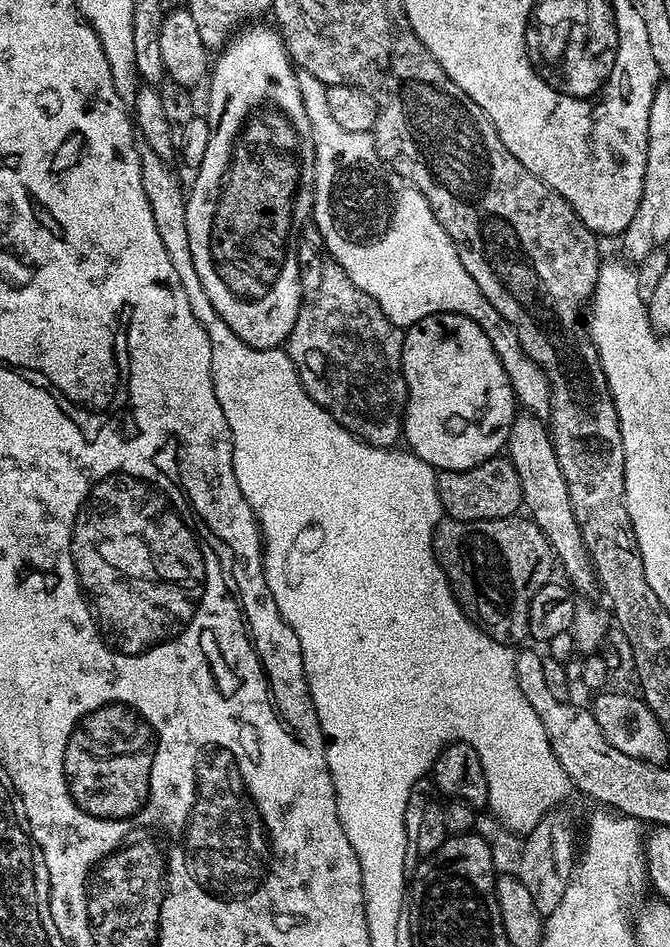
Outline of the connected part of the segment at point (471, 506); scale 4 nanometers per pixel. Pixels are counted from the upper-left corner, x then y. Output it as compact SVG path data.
M493 458L470 470L440 472L436 478L436 493L441 509L453 520L493 520L515 516L524 502L518 470L514 470L512 461L507 458Z

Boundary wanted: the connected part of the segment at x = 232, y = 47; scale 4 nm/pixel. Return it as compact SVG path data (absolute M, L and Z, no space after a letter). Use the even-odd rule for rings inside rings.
M252 22L247 26L241 27L224 45L220 56L215 57L214 63L210 68L210 79L207 81L208 86L208 112L206 111L206 119L210 126L210 142L206 146L206 155L202 157L202 166L195 169L192 180L192 188L186 192L186 234L190 234L190 254L194 258L194 270L198 270L198 278L202 278L202 290L206 294L206 298L210 298L210 306L214 306L214 310L218 310L218 314L222 318L222 322L226 322L226 326L230 326L230 330L234 330L234 334L238 338L242 338L242 342L246 342L255 348L280 348L285 343L290 334L290 330L294 330L294 322L298 318L302 307L302 297L300 294L300 279L298 278L298 254L296 246L302 239L302 229L304 223L310 219L312 214L312 203L314 202L314 194L316 193L316 151L314 150L314 130L310 130L310 117L306 114L306 105L302 102L302 90L298 90L298 78L296 77L297 69L285 51L284 39L281 38L279 31L275 27L260 24L264 22Z

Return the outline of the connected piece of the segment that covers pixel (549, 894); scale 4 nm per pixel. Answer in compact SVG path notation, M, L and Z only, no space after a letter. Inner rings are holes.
M560 811L548 812L540 819L538 826L527 832L523 837L524 849L520 852L520 881L526 890L530 890L534 906L545 918L556 909L558 902L562 902L562 894L566 894L566 886L578 859L578 840L572 837L572 824L567 814Z

